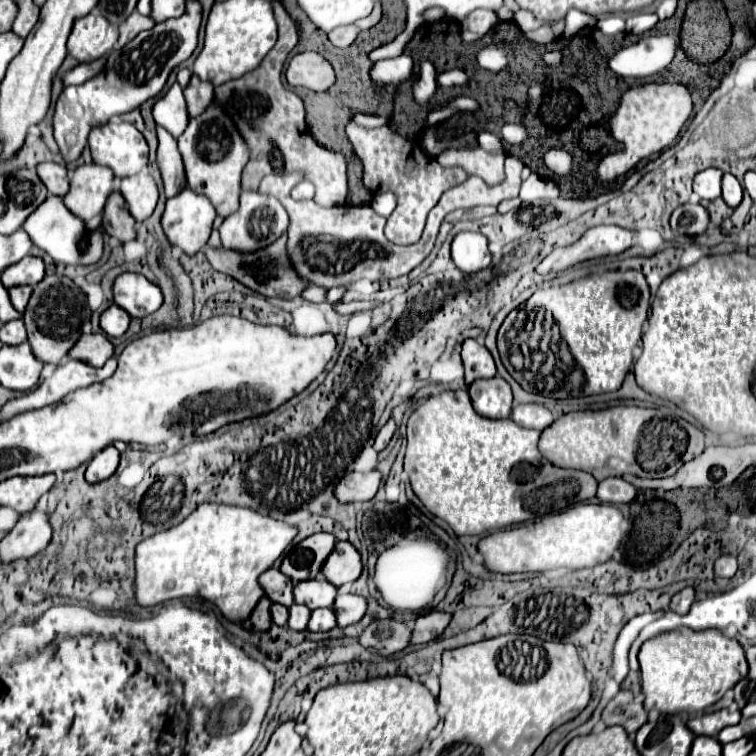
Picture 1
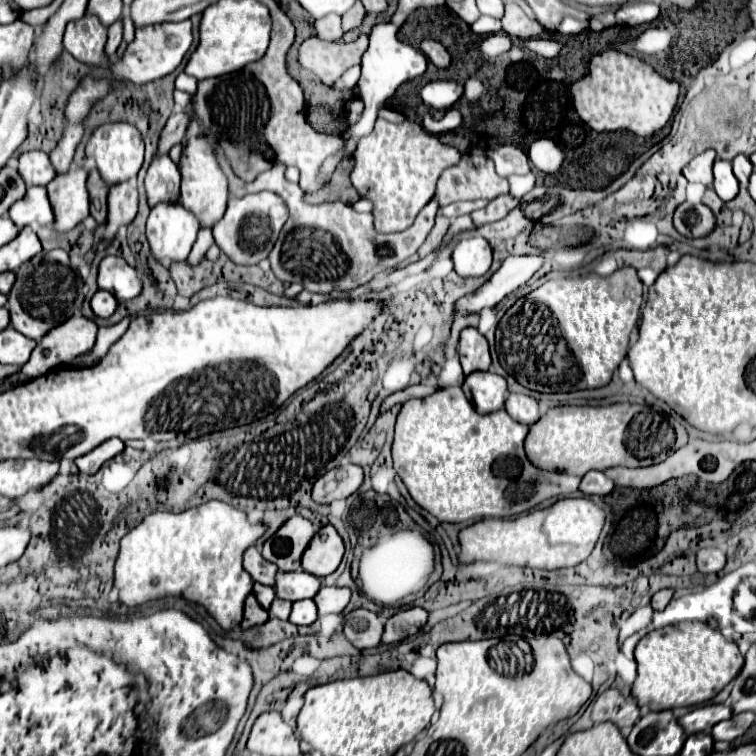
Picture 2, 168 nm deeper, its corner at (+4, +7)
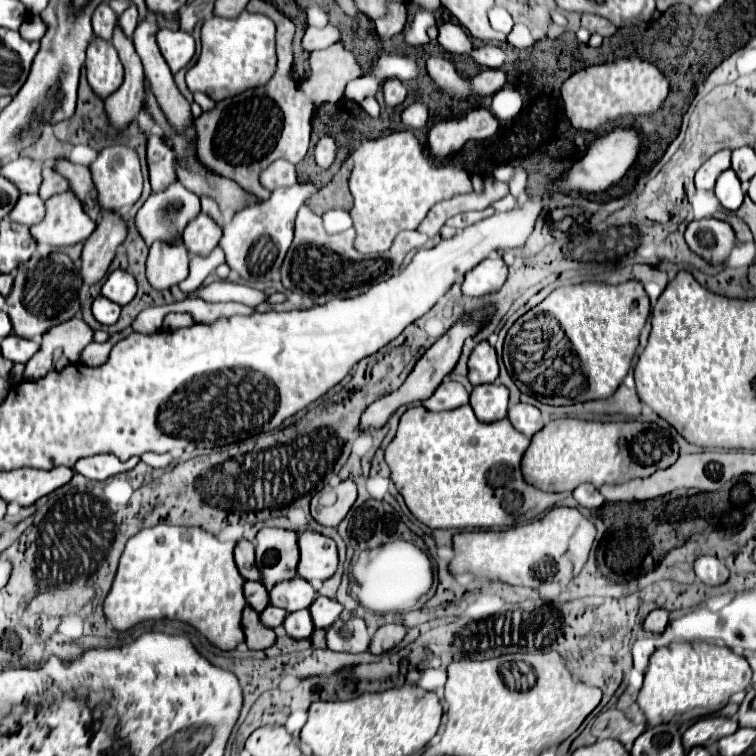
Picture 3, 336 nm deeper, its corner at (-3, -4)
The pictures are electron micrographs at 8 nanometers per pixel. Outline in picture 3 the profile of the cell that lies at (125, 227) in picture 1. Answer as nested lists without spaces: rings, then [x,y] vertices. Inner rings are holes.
[[[57,158],[53,164],[55,172],[59,172],[63,178],[67,178],[71,192],[81,200],[83,210],[95,220],[99,214],[99,204],[95,200],[97,192],[95,192],[95,184],[91,180],[91,172],[87,166],[81,164],[73,164],[65,158]]]

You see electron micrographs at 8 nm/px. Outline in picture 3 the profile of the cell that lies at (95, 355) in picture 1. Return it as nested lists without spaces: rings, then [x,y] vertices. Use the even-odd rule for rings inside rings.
[[[67,320],[67,324],[57,324],[51,332],[41,338],[39,352],[27,362],[25,378],[37,380],[51,370],[61,370],[67,364],[79,362],[83,348],[93,340],[93,330],[81,320]]]

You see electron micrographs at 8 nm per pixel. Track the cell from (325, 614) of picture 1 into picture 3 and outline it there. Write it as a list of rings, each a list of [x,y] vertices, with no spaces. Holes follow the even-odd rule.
[[[299,610],[299,612],[289,612],[287,618],[283,620],[285,632],[291,638],[309,638],[313,632],[313,622],[311,622],[311,614],[307,610]]]

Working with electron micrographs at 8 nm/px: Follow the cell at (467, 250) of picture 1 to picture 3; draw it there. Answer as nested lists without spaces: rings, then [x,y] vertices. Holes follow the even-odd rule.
[[[491,254],[471,272],[467,272],[463,282],[463,296],[479,298],[497,292],[507,280],[507,264],[499,254]]]

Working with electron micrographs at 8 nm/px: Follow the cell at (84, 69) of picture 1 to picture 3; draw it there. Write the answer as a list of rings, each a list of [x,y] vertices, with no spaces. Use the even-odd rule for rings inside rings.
[[[131,4],[131,8],[127,8],[121,16],[119,16],[119,26],[125,30],[125,34],[131,38],[133,36],[133,30],[137,26],[137,6]]]

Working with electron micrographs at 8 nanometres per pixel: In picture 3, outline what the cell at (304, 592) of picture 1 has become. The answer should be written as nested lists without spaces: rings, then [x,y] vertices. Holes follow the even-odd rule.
[[[299,576],[275,584],[275,588],[269,590],[269,602],[273,606],[279,606],[287,612],[309,608],[311,602],[317,598],[317,592],[311,588],[311,584]]]

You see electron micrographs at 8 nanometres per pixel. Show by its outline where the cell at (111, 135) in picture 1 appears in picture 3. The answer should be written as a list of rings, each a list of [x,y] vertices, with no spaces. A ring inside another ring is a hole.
[[[109,146],[101,150],[97,160],[91,164],[91,176],[97,188],[97,200],[103,210],[119,214],[121,210],[133,206],[141,196],[141,188],[143,188],[141,166],[139,166],[137,152],[129,146]]]

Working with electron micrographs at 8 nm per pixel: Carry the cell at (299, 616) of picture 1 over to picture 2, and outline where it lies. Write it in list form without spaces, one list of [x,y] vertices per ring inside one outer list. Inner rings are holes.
[[[274,599],[272,607],[270,607],[270,615],[278,617],[278,619],[288,619],[288,613],[292,611],[292,601],[284,601],[284,599]]]

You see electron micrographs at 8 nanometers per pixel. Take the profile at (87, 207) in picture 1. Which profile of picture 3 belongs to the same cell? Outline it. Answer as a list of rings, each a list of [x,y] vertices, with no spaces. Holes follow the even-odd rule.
[[[73,192],[55,194],[45,202],[45,218],[31,226],[29,232],[37,244],[73,246],[83,242],[95,230],[95,222],[83,212]]]

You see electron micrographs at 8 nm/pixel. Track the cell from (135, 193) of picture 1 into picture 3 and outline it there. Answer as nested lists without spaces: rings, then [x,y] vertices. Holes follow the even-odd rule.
[[[105,212],[81,252],[81,276],[85,284],[95,284],[107,274],[115,250],[125,240],[125,234],[125,222],[117,214]]]

